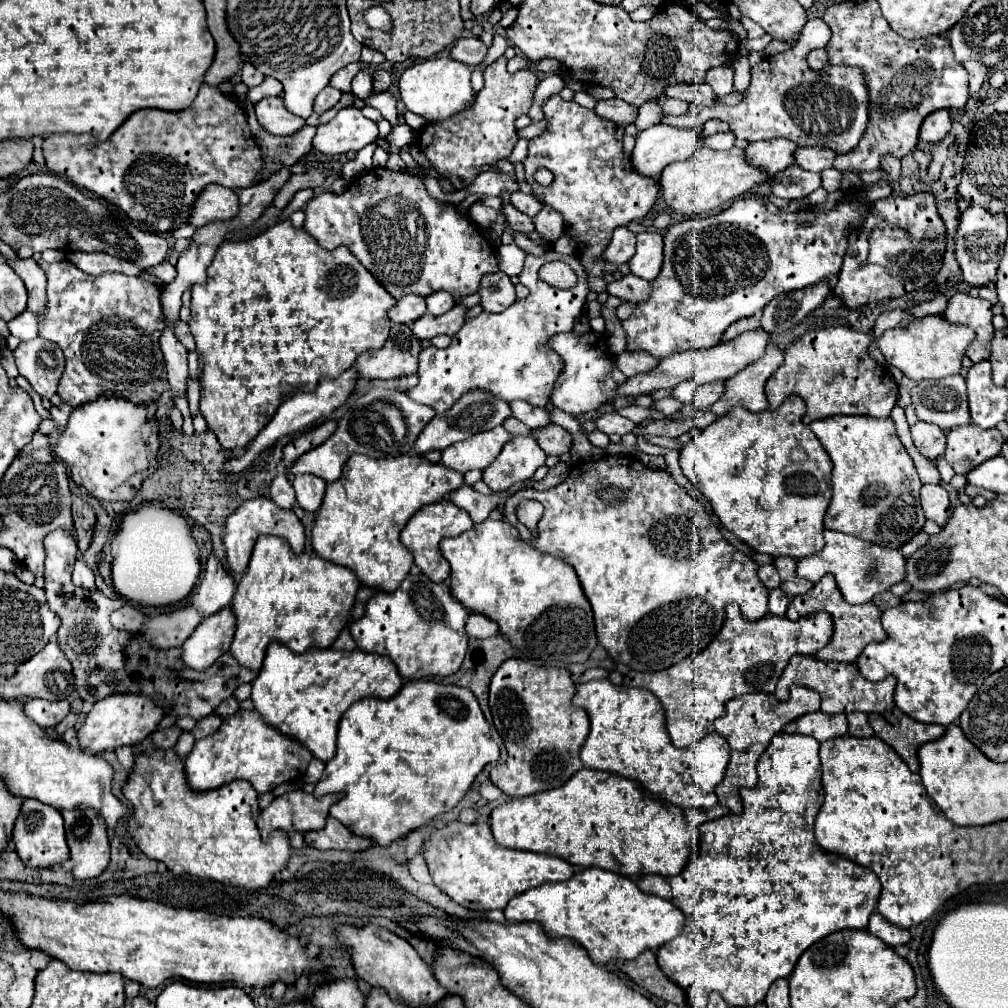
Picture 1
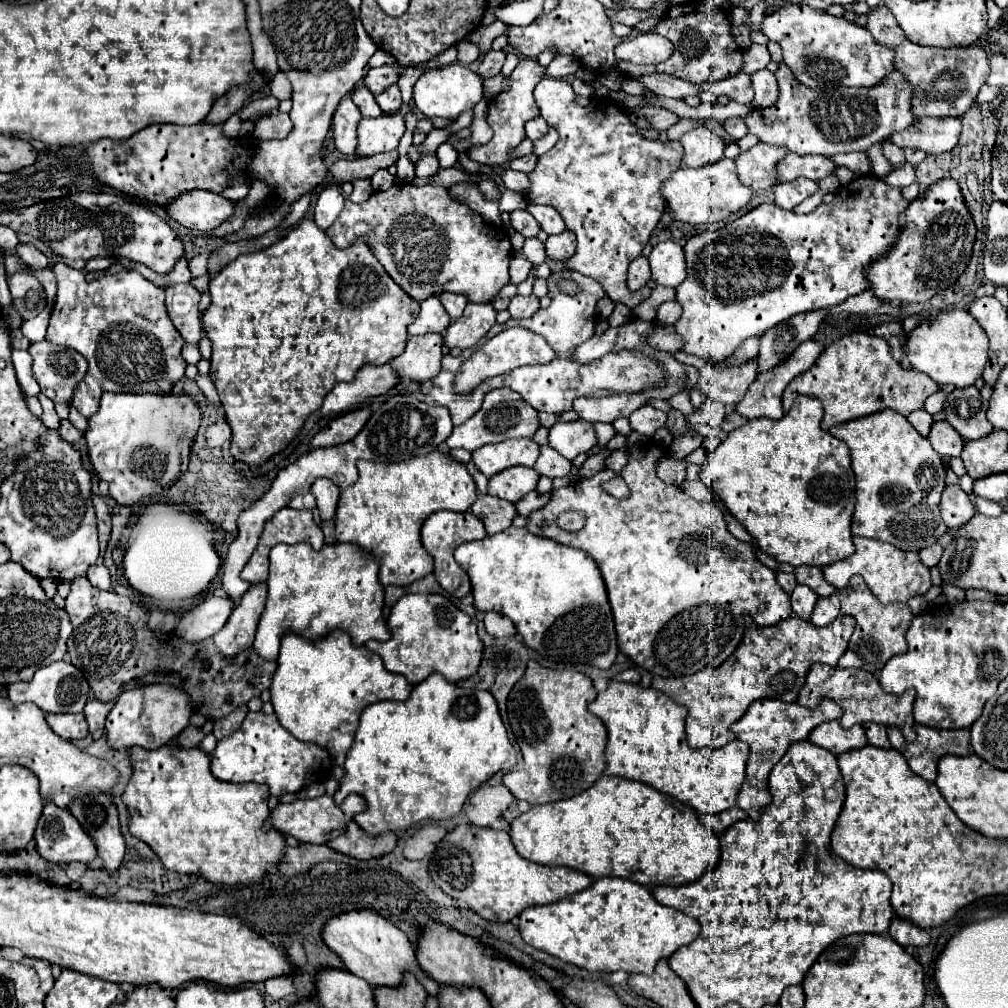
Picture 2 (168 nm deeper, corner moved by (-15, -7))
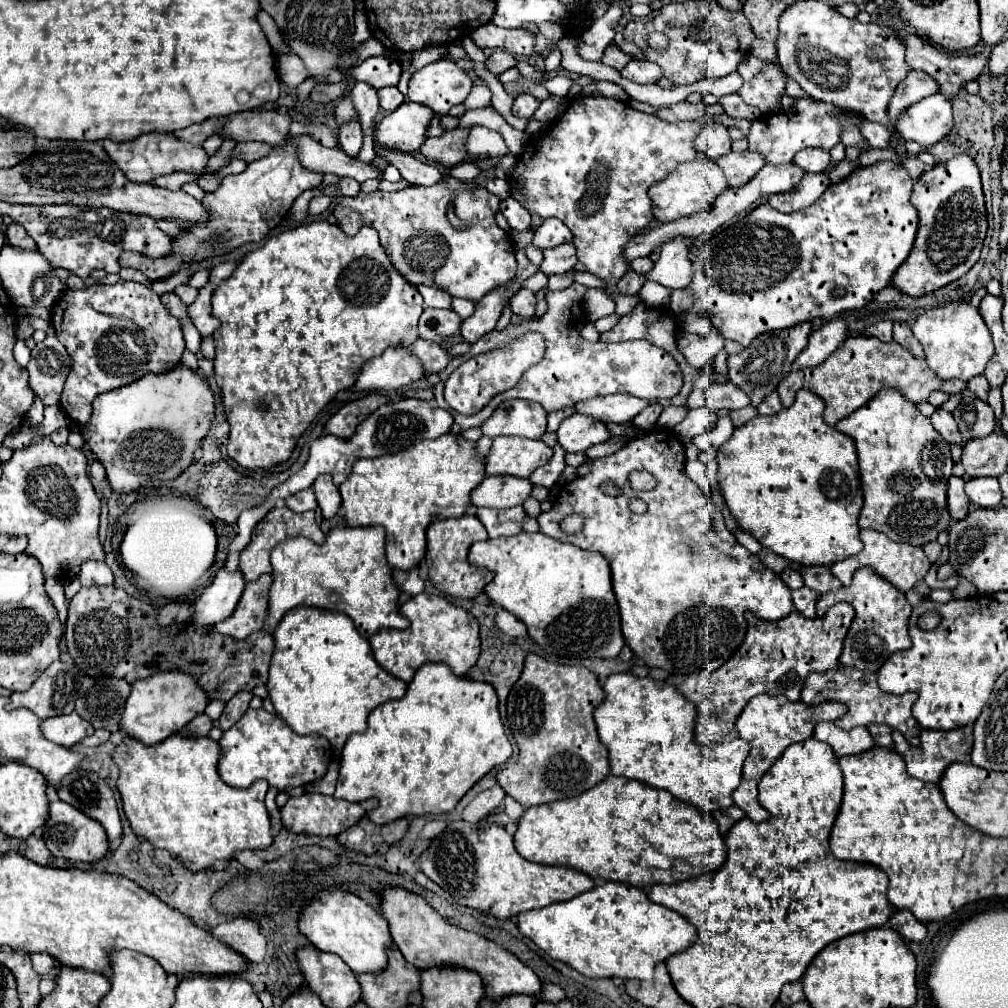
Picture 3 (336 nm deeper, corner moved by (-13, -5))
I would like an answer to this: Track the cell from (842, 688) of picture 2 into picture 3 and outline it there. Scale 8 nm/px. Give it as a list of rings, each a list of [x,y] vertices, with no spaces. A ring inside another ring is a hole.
[[[839,667],[837,671],[829,673],[811,673],[805,679],[805,687],[801,691],[801,699],[805,705],[817,705],[823,701],[841,701],[847,705],[847,715],[837,719],[835,725],[841,729],[853,729],[853,727],[867,727],[871,723],[883,723],[891,729],[897,729],[901,733],[907,731],[907,721],[911,719],[911,707],[917,701],[917,693],[905,693],[905,695],[889,695],[883,693],[877,685],[875,673],[865,673],[859,669]]]

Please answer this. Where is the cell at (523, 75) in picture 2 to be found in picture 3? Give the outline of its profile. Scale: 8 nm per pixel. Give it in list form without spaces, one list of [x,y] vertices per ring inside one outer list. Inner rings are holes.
[[[523,93],[519,97],[515,97],[513,103],[513,115],[515,117],[533,117],[533,113],[537,111],[537,107],[541,105],[541,101],[529,93]]]

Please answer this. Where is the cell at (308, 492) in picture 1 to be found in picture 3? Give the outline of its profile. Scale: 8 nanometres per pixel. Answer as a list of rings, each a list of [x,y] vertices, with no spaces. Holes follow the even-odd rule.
[[[319,475],[313,483],[313,491],[317,497],[317,503],[323,511],[325,519],[331,519],[339,507],[341,507],[341,493],[339,489],[333,485],[333,479],[329,475]]]

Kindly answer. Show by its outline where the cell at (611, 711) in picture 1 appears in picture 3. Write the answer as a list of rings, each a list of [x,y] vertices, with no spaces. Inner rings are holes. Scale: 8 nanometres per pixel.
[[[613,673],[607,677],[603,691],[605,691],[605,701],[595,709],[593,715],[595,715],[599,739],[609,751],[613,775],[637,779],[651,787],[665,789],[677,799],[691,803],[705,813],[721,811],[733,805],[731,793],[741,783],[741,767],[751,749],[751,745],[745,739],[710,745],[695,741],[693,727],[699,713],[697,707],[691,701],[687,701],[677,691],[675,685],[669,685],[665,681],[655,681],[651,677],[635,677],[633,673]]]

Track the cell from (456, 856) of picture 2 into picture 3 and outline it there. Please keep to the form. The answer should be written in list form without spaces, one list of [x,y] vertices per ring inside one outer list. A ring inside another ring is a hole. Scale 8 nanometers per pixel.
[[[487,819],[477,823],[451,821],[423,851],[419,867],[431,881],[445,889],[455,903],[491,913],[497,919],[509,919],[521,911],[569,901],[595,887],[595,881],[577,869],[539,865],[523,859],[515,851],[513,837],[505,827]]]

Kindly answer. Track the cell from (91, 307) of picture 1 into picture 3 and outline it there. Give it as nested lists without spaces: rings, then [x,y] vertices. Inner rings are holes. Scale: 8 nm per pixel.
[[[135,281],[69,289],[53,305],[51,323],[71,357],[71,373],[61,395],[61,409],[79,427],[89,423],[91,403],[97,395],[129,385],[147,373],[165,373],[165,369],[181,361],[185,351],[179,321],[163,307],[157,293]]]

